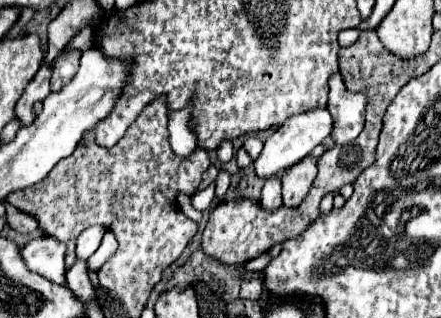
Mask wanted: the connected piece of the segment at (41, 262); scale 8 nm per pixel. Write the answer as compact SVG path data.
M48 235L34 239L22 249L22 257L30 271L40 273L52 283L66 285L66 245L58 239Z

